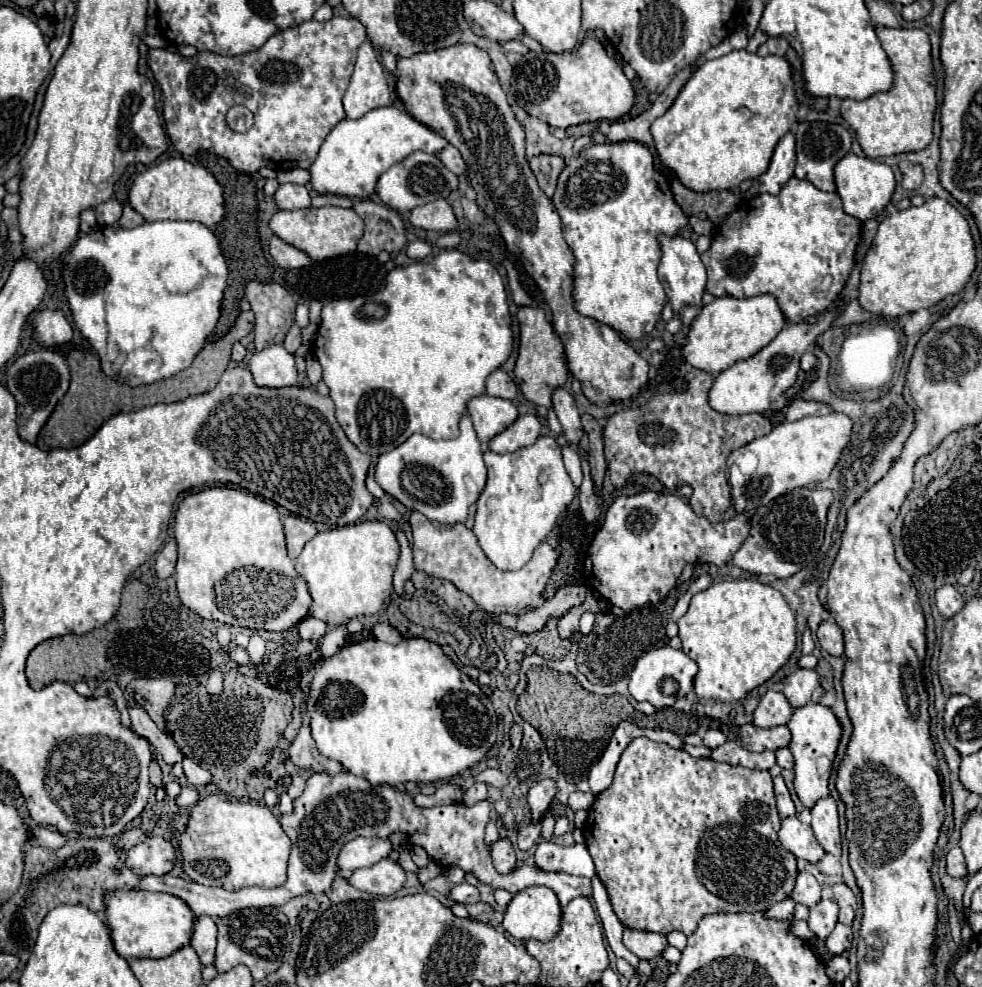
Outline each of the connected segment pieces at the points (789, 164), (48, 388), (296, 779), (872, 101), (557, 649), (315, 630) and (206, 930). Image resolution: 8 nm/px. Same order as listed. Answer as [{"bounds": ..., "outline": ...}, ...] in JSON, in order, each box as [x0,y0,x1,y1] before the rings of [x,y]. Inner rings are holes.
[{"bounds":[753,132,795,194],"outline":[[[789,132],[779,140],[767,172],[753,180],[753,190],[757,194],[763,192],[779,194],[779,190],[793,176],[793,170],[795,170],[795,136],[793,132]]]},{"bounds":[7,350,69,442],"outline":[[[39,350],[39,352],[27,352],[21,356],[9,370],[7,370],[7,388],[17,400],[17,414],[19,414],[19,434],[27,442],[35,442],[39,430],[51,416],[55,404],[65,396],[69,388],[69,366],[65,358],[53,350]]]},{"bounds":[287,774,305,798],"outline":[[[293,774],[293,776],[291,776],[291,784],[289,784],[289,788],[287,788],[287,794],[289,794],[291,798],[297,798],[297,796],[303,792],[303,788],[305,788],[305,778],[299,776],[299,774]]]},{"bounds":[841,28,937,158],"outline":[[[877,28],[877,36],[893,64],[895,86],[867,100],[843,100],[841,116],[857,132],[867,158],[923,150],[933,140],[933,116],[937,108],[929,36],[919,28]]]},{"bounds":[531,618,561,660],"outline":[[[551,618],[541,632],[531,636],[535,652],[545,660],[561,660],[561,638],[557,634],[557,618]]]},{"bounds":[297,618,327,640],"outline":[[[305,618],[299,626],[297,626],[297,630],[299,630],[299,636],[303,638],[303,640],[319,640],[319,638],[323,638],[325,636],[325,632],[327,632],[327,624],[323,622],[323,620],[317,620],[317,618]]]},{"bounds":[191,916,217,966],"outline":[[[209,916],[197,918],[195,928],[193,928],[193,936],[191,936],[191,946],[195,948],[203,966],[213,964],[215,948],[217,948],[217,926]]]}]

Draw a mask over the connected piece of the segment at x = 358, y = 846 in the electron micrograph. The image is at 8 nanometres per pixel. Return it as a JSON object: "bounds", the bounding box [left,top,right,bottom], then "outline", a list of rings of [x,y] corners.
{"bounds":[337,838,393,870],"outline":[[[355,838],[347,842],[337,858],[337,864],[341,870],[357,870],[357,868],[369,868],[377,864],[379,860],[387,858],[391,854],[393,846],[389,838]]]}

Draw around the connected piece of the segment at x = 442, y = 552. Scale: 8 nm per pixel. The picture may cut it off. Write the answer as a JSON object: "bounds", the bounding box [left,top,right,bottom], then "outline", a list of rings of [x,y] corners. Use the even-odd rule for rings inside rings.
{"bounds":[409,512,557,615],"outline":[[[413,512],[409,522],[413,530],[413,564],[417,570],[453,582],[461,592],[469,594],[489,614],[509,612],[522,615],[539,606],[539,598],[557,564],[557,552],[547,542],[537,546],[533,558],[521,570],[503,572],[495,568],[491,560],[487,560],[485,552],[479,548],[477,536],[463,524],[437,526],[419,512]]]}

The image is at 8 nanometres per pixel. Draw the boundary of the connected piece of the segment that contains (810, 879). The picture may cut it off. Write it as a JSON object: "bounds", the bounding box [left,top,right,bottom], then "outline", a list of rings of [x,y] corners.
{"bounds":[791,872,821,908],"outline":[[[801,872],[797,876],[797,882],[795,882],[795,888],[793,888],[791,898],[797,904],[805,904],[805,906],[811,908],[811,906],[815,906],[821,900],[821,884],[815,880],[813,874]]]}

